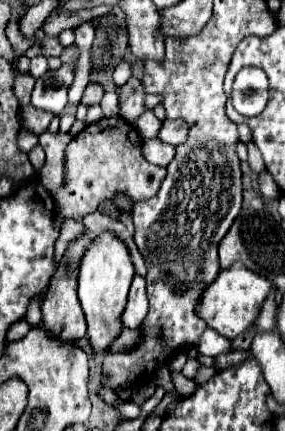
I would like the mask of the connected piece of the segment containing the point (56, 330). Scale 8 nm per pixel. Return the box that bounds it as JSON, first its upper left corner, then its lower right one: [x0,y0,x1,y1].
[43,236,89,344]

